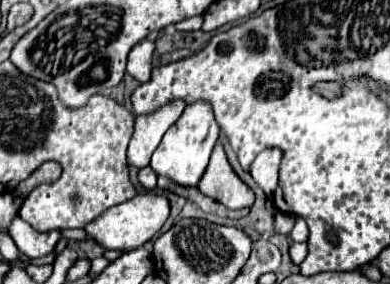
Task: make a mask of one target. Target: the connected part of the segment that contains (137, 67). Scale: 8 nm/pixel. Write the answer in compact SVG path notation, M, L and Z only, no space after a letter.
M144 39L138 45L134 45L134 49L128 55L128 73L140 83L144 83L150 75L154 49L156 49L154 39Z

